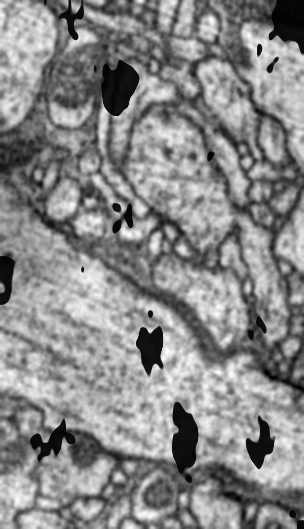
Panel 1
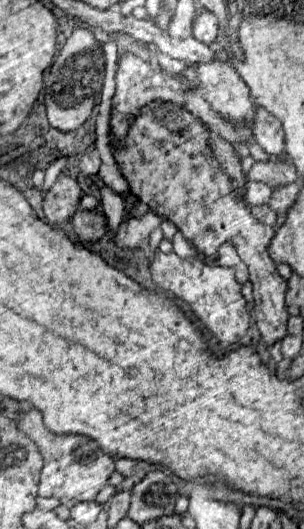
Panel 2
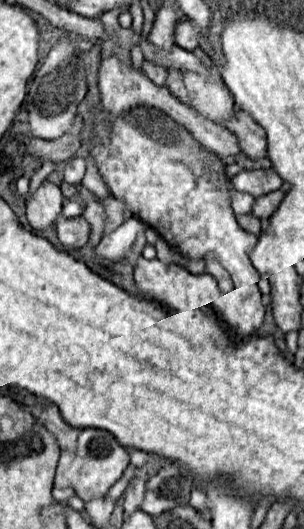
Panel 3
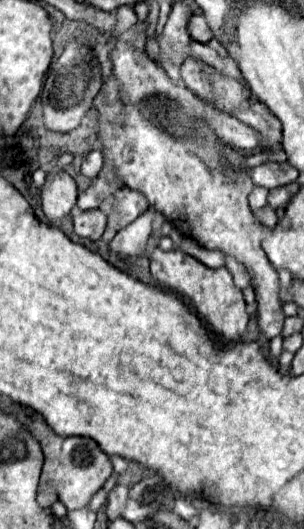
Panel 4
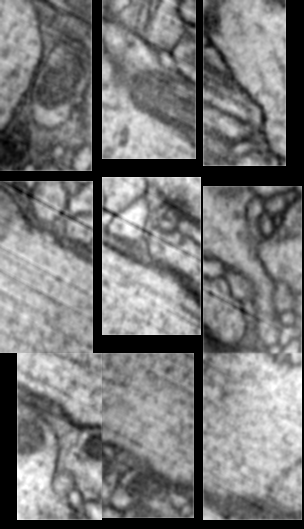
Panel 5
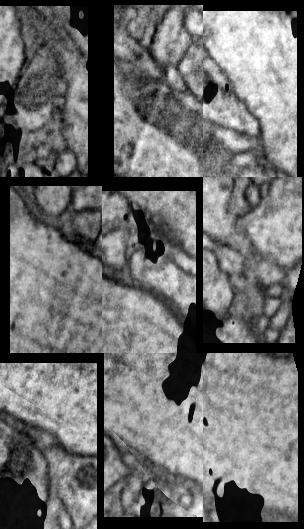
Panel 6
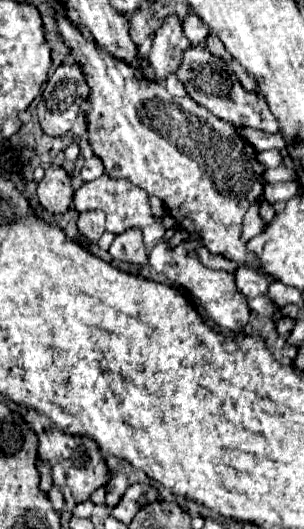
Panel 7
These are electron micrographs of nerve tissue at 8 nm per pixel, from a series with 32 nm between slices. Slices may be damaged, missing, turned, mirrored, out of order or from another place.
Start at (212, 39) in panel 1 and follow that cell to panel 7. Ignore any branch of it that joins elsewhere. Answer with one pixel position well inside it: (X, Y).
(194, 29)

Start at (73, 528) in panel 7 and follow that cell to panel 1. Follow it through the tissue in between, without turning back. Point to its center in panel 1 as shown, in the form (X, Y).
(85, 510)

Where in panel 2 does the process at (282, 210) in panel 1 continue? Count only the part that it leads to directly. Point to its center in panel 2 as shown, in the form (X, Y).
(284, 198)

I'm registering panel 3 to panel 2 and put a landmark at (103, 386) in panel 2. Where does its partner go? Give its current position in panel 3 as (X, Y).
(119, 378)

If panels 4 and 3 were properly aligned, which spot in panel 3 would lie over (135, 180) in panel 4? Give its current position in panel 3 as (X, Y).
(119, 188)

